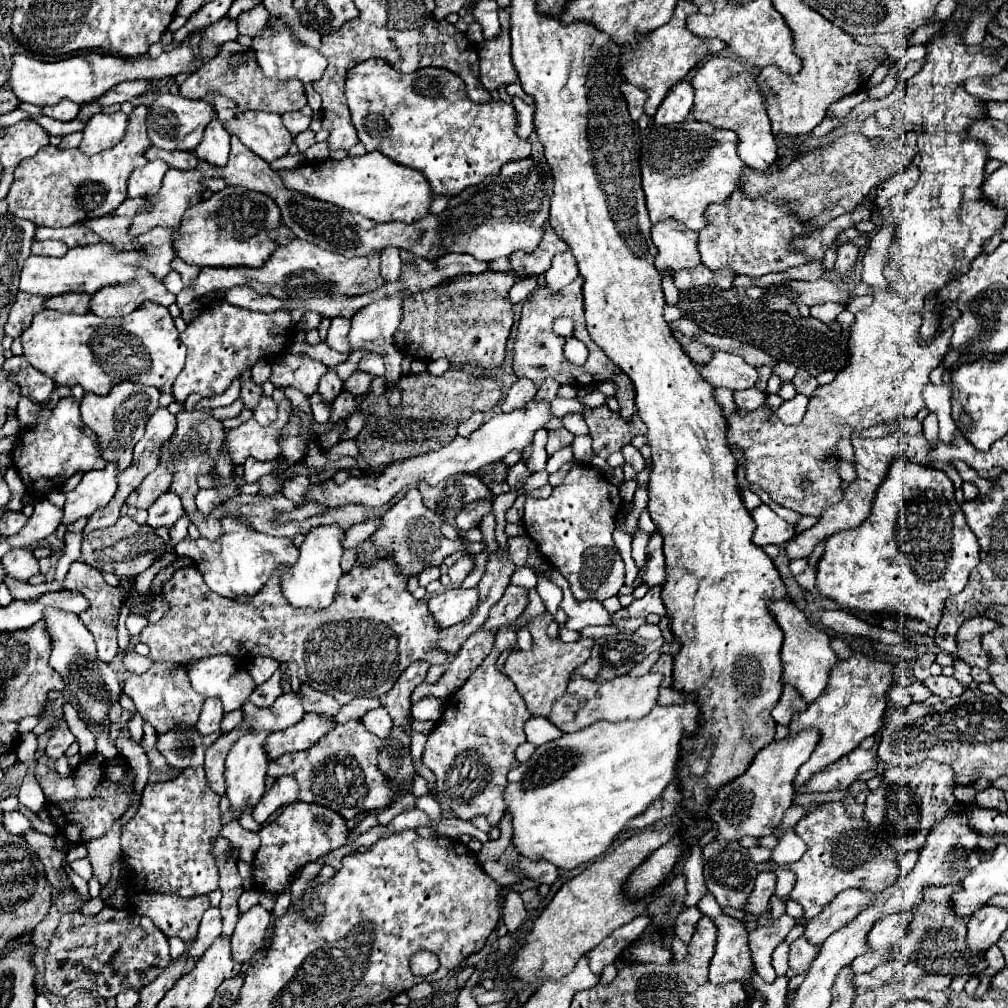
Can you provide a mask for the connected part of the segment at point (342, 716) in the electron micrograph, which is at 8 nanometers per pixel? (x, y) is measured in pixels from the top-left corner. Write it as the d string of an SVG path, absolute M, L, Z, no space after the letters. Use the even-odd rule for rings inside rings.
M355 698L353 702L341 706L339 714L335 716L335 724L343 724L349 720L361 720L361 716L373 708L379 708L379 700L375 698Z

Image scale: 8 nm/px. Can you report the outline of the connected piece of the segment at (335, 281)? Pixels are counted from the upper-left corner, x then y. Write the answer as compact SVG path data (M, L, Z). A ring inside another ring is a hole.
M295 238L287 246L279 246L265 266L261 268L203 268L193 280L193 286L185 288L177 296L177 306L183 308L199 296L209 292L229 290L233 286L251 286L259 294L271 294L275 298L295 298L307 300L319 294L365 294L383 286L385 280L379 274L379 254L367 254L363 258L345 258L337 252L323 250L317 244L303 242Z

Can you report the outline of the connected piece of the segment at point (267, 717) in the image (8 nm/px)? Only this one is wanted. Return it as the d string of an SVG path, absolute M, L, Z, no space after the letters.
M295 692L281 694L269 708L257 708L255 704L245 702L241 710L249 730L267 730L269 734L297 724L305 714L301 698Z

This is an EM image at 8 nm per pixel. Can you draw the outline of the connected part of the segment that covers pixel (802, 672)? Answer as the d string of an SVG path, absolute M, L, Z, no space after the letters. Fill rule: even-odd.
M781 598L769 602L769 612L773 614L777 626L783 632L783 648L781 648L781 664L783 664L783 682L791 684L799 690L807 704L811 704L827 686L829 670L837 662L829 642L829 634L817 630L805 616L805 612L791 602L791 598Z

